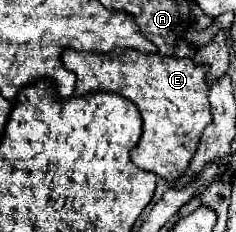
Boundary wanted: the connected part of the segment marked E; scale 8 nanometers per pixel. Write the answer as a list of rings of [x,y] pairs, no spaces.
[[[73,48],[63,50],[61,62],[67,70],[71,70],[77,76],[77,88],[73,90],[75,96],[107,90],[107,92],[125,96],[139,108],[141,118],[143,118],[143,136],[141,136],[139,144],[131,150],[131,162],[137,168],[153,172],[153,174],[165,178],[167,182],[175,182],[177,178],[181,178],[187,172],[189,162],[199,144],[199,138],[203,134],[203,128],[211,122],[209,100],[207,100],[209,86],[205,84],[207,68],[203,64],[195,64],[191,58],[143,54],[137,50],[117,50],[117,52],[109,52],[109,54],[99,54],[99,52],[79,52]]]

